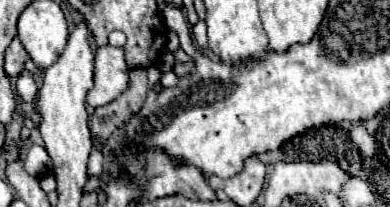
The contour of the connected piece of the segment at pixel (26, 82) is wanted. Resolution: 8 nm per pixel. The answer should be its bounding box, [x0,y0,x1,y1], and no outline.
[16,75,38,102]

